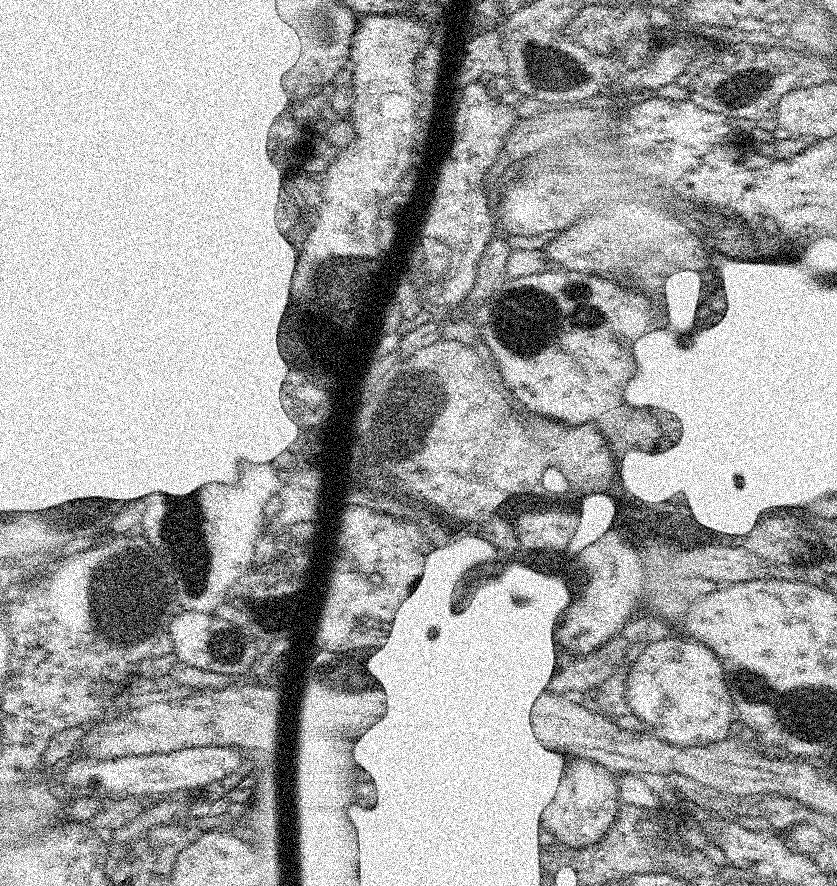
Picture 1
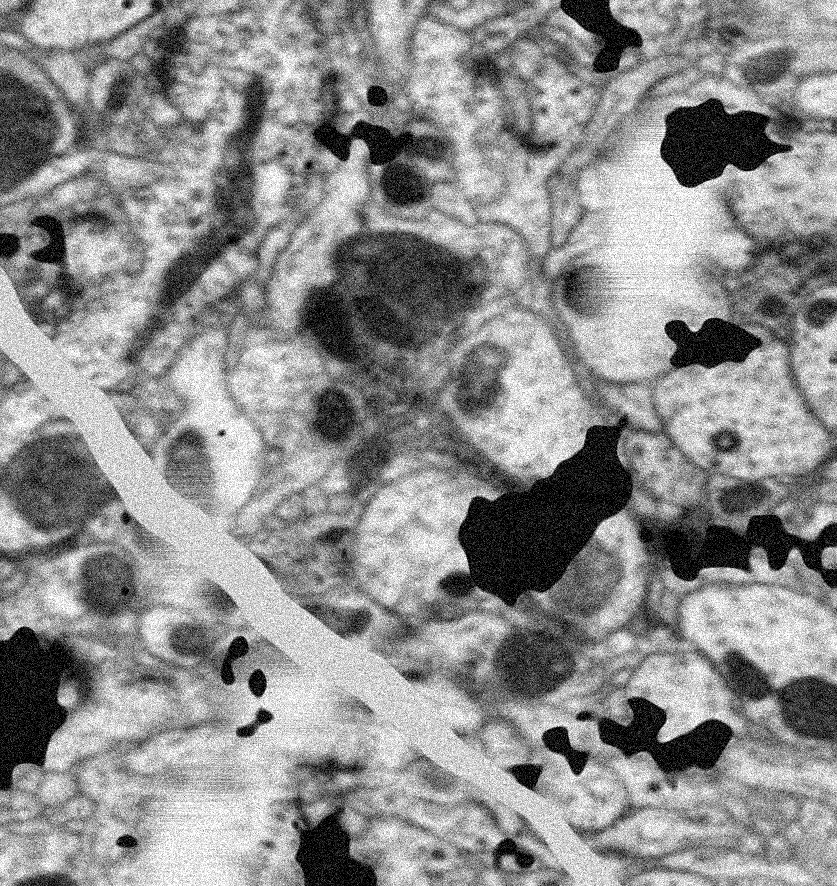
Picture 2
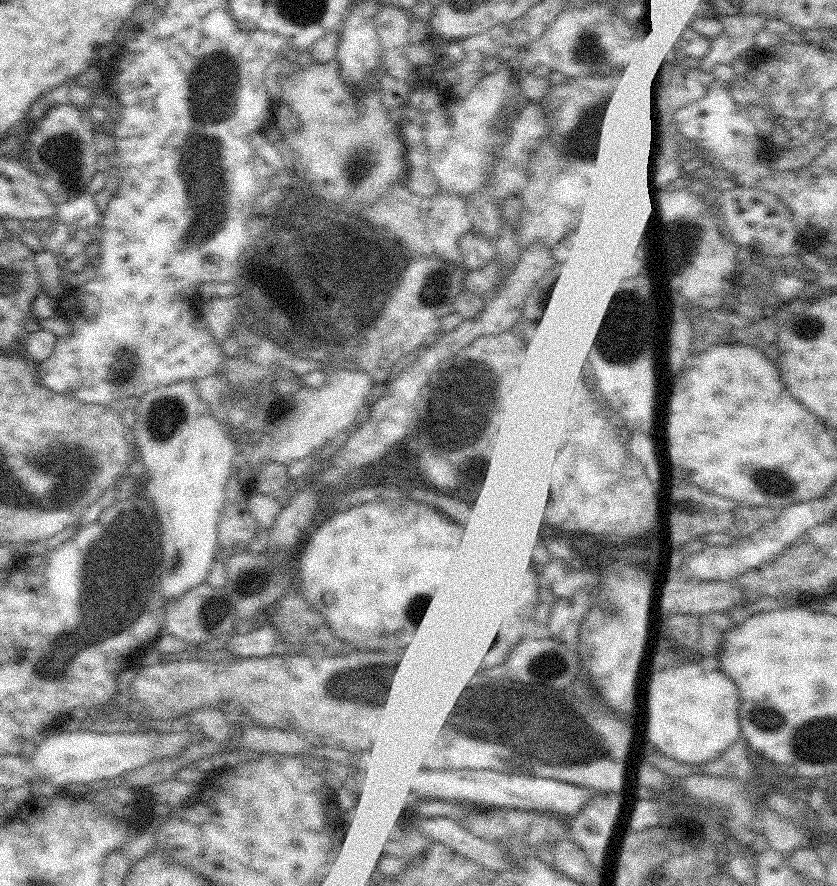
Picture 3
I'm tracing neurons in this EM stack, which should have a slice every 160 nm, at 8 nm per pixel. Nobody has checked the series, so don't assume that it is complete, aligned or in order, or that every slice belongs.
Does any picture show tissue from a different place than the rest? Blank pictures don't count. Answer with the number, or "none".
none

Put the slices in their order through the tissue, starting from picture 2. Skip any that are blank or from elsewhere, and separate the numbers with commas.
2, 1, 3

